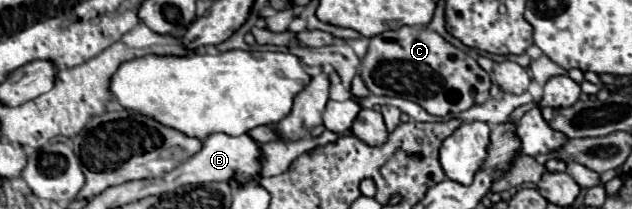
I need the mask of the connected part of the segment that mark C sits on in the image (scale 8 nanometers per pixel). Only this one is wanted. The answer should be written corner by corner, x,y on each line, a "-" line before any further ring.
401,27
375,35
363,59
361,77
371,93
409,99
437,117
459,115
491,97
491,77
479,67
477,59
425,27

